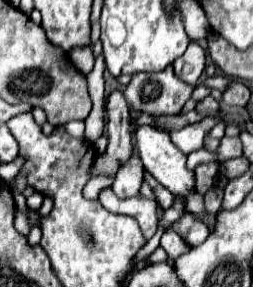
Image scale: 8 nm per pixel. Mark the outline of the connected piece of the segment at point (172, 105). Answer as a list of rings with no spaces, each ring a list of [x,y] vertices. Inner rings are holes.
[[[170,66],[160,72],[136,72],[124,90],[130,108],[146,114],[178,114],[192,88],[178,80]]]

